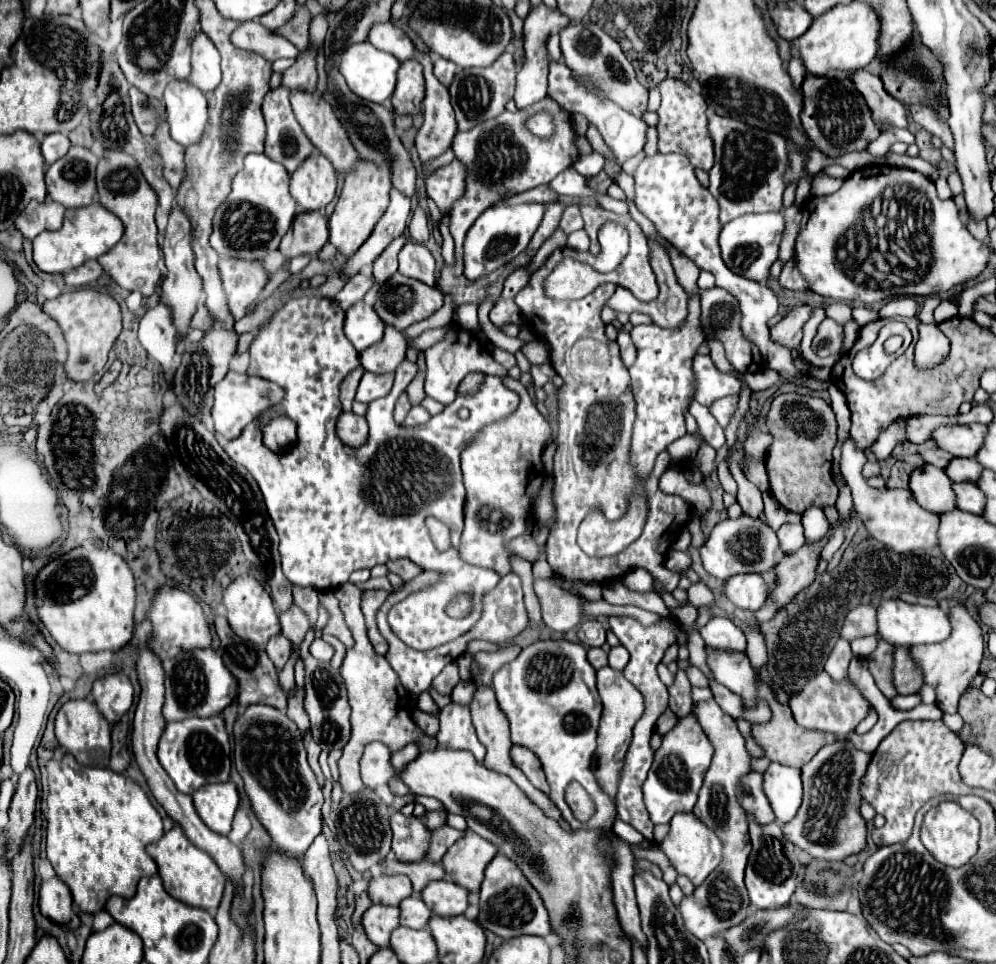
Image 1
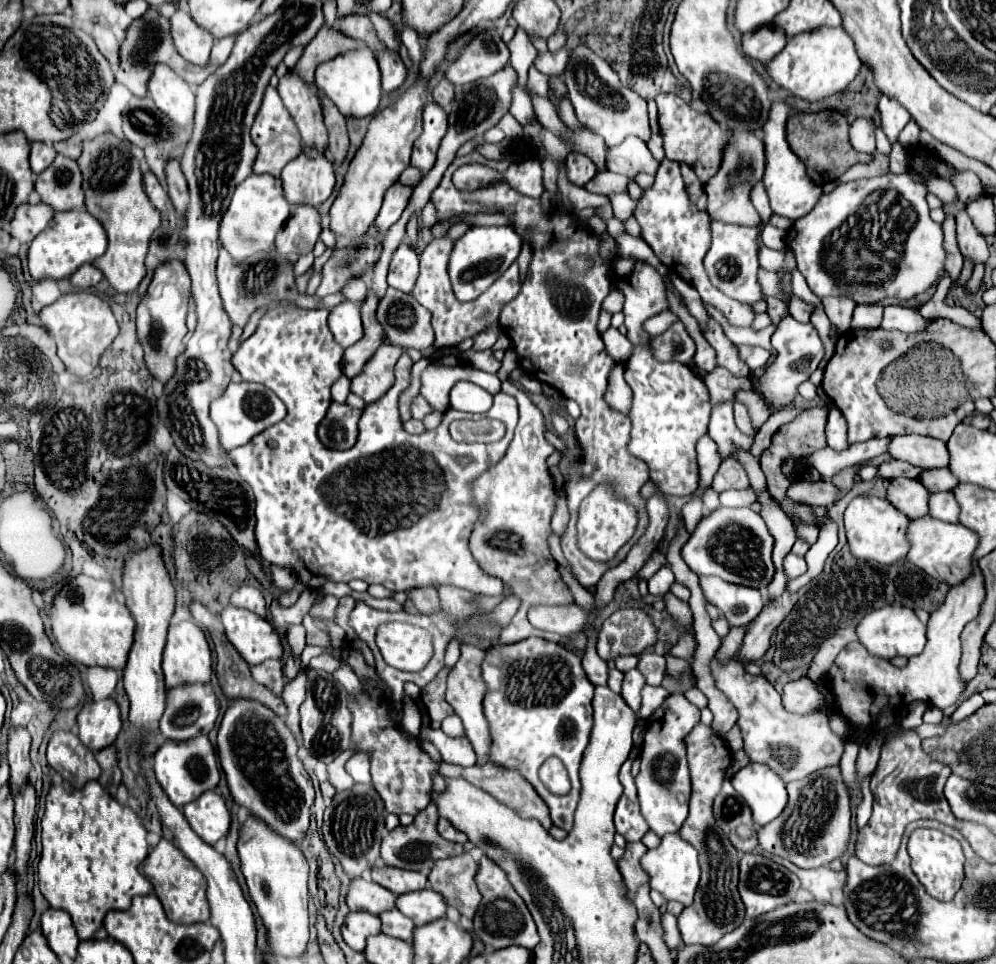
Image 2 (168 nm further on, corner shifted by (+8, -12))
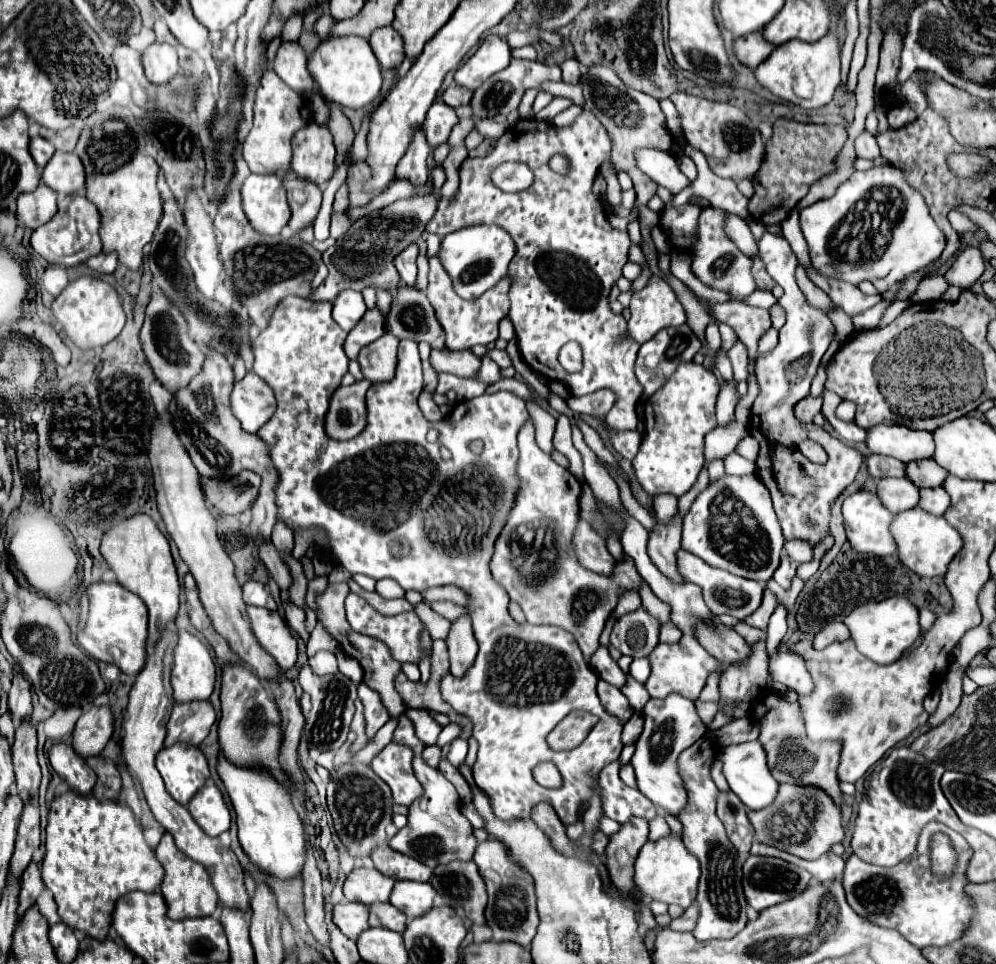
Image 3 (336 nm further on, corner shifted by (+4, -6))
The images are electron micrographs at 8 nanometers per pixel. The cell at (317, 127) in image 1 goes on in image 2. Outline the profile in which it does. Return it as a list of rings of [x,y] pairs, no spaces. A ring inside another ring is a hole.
[[[289,70],[283,78],[279,78],[277,90],[301,132],[303,146],[317,148],[319,152],[327,154],[327,128],[323,124],[321,104],[311,88]]]

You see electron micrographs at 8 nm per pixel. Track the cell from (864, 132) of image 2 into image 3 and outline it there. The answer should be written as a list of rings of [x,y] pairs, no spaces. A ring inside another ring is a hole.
[[[867,130],[857,136],[855,140],[855,152],[857,152],[857,158],[875,158],[879,156],[879,146],[877,146],[877,138],[873,134],[869,134]]]

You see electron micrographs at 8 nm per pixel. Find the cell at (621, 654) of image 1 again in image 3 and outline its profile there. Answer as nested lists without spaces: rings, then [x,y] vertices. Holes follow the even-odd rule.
[[[627,674],[627,682],[623,684],[621,692],[627,696],[627,700],[631,700],[631,706],[633,706],[637,712],[641,712],[641,710],[643,710],[643,706],[647,704],[647,700],[651,698],[651,696],[647,694],[645,686],[643,686],[641,682],[633,680],[633,678],[631,678],[631,674]]]

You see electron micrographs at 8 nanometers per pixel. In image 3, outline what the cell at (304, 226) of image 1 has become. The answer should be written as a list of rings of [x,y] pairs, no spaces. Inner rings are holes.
[[[287,172],[283,176],[283,184],[287,188],[287,200],[291,208],[289,228],[293,234],[299,234],[303,228],[313,224],[321,208],[321,190],[313,182],[295,178],[293,172]]]

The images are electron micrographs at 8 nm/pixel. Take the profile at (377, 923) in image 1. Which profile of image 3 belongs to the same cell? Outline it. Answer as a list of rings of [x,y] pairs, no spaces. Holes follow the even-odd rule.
[[[341,902],[333,908],[333,922],[351,940],[369,928],[369,908],[359,902]]]

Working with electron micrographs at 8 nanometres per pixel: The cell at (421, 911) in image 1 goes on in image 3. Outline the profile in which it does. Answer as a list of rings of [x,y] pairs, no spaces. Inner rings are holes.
[[[371,904],[369,906],[369,924],[377,928],[387,928],[395,932],[403,932],[407,928],[407,916],[399,912],[393,904]]]

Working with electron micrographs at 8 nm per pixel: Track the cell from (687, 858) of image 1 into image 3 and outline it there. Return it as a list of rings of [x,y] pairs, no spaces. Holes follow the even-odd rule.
[[[673,832],[655,842],[647,842],[635,860],[637,888],[651,900],[661,900],[665,904],[677,904],[681,908],[689,908],[695,902],[699,874],[701,874],[699,860],[695,858],[695,854],[691,854],[685,848],[683,840]]]

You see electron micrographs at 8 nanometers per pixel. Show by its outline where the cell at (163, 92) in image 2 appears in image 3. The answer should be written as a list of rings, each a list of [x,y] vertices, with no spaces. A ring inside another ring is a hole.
[[[159,42],[151,44],[143,52],[143,68],[145,68],[145,76],[153,84],[167,84],[181,72],[177,64],[175,48],[169,44],[159,44]]]

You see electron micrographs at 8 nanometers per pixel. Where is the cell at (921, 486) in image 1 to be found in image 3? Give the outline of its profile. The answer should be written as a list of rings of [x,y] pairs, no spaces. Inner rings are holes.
[[[883,478],[877,484],[877,494],[893,514],[919,504],[919,488],[909,478]]]

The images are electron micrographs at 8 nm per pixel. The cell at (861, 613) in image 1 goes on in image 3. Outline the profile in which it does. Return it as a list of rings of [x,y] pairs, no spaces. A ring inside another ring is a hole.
[[[833,622],[833,624],[827,624],[813,640],[813,646],[815,650],[823,650],[825,646],[833,644],[833,642],[843,642],[847,640],[851,634],[847,630],[847,626],[843,622]]]

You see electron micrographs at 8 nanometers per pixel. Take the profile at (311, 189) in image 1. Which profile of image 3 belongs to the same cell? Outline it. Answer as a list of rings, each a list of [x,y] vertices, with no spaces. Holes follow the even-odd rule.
[[[309,122],[293,138],[291,170],[299,178],[317,182],[317,186],[329,182],[335,172],[335,146],[327,126]]]

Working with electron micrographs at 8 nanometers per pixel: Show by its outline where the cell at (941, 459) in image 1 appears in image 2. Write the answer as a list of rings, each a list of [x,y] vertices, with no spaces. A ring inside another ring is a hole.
[[[885,460],[883,464],[877,466],[877,476],[883,480],[893,480],[893,478],[919,478],[919,472],[923,472],[921,468],[915,468],[907,462],[901,460]]]

